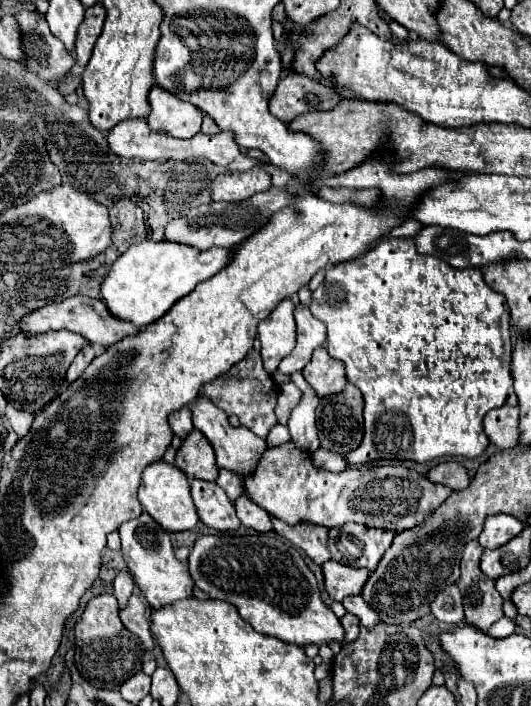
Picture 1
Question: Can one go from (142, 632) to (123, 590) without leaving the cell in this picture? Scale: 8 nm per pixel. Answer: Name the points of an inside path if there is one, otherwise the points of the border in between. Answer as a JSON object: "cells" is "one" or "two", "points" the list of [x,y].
{"cells":"two","points":[[120,609],[127,607],[128,599],[134,593]]}

